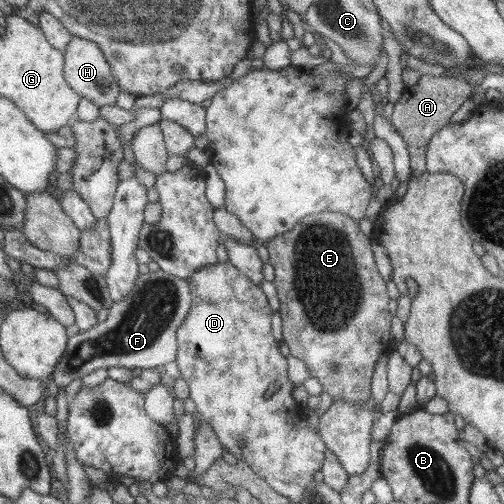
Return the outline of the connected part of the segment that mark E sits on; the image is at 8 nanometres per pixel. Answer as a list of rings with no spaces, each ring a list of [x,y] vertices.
[[[325,211],[302,218],[300,222],[296,223],[296,226],[294,226],[292,230],[271,238],[267,247],[270,264],[275,270],[275,279],[273,283],[277,288],[277,298],[280,301],[279,312],[283,326],[282,342],[288,344],[292,356],[300,358],[300,360],[304,362],[311,376],[318,378],[323,390],[333,398],[333,401],[338,401],[340,398],[343,398],[343,400],[348,401],[348,403],[358,403],[358,405],[362,405],[362,403],[369,404],[368,398],[371,396],[371,380],[374,367],[379,361],[379,358],[386,352],[391,351],[395,344],[393,337],[391,337],[389,333],[390,322],[393,316],[390,314],[390,311],[388,311],[390,302],[386,282],[382,279],[376,268],[374,255],[372,254],[372,248],[370,247],[371,240],[371,238],[367,237],[360,230],[357,220],[341,213]]]

